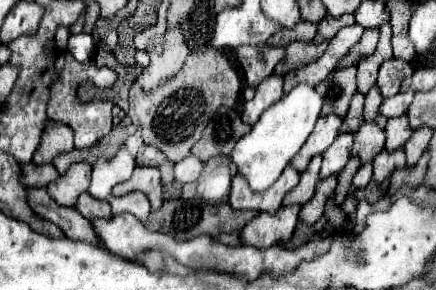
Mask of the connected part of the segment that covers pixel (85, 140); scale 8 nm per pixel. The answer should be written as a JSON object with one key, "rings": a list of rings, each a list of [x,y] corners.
{"rings":[[[62,52],[58,56],[58,80],[52,88],[52,100],[48,104],[48,116],[56,122],[62,122],[66,126],[70,126],[74,130],[74,140],[76,140],[76,148],[78,150],[86,150],[90,146],[94,146],[100,138],[108,136],[112,130],[112,102],[80,102],[76,98],[76,90],[82,82],[90,80],[95,74],[97,68],[95,62],[76,62],[74,56],[70,52]]]}

